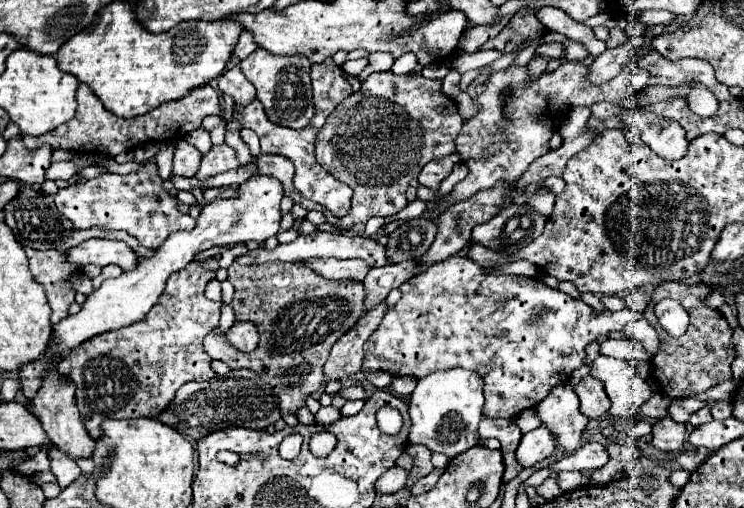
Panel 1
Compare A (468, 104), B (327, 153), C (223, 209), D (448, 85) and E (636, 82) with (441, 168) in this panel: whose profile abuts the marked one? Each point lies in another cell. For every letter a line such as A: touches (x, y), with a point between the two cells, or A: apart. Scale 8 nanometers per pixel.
A: apart
B: touches (432, 160)
C: apart
D: apart
E: touches (460, 154)

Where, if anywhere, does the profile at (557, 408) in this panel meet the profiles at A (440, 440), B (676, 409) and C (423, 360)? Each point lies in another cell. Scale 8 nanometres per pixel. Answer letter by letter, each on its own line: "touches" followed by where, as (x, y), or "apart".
A: apart
B: apart
C: touches (549, 392)

